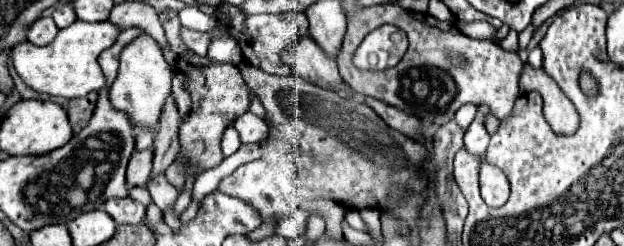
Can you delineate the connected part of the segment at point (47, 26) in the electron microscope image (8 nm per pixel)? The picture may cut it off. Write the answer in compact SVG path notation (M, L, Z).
M38 18L34 24L30 24L28 40L36 46L46 46L56 38L56 34L58 34L58 26L52 18Z

